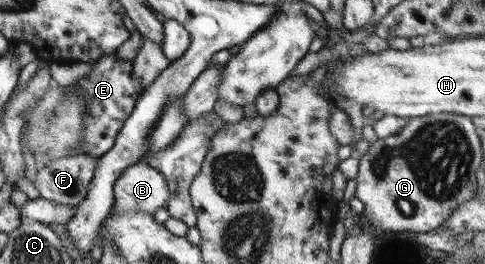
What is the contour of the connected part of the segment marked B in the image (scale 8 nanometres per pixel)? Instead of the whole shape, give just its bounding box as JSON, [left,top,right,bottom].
[113,162,169,212]

